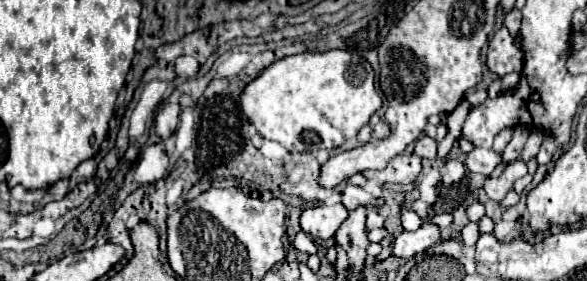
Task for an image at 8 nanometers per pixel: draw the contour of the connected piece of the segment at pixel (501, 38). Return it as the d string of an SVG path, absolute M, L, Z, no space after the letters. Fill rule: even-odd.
M501 26L493 40L489 42L489 50L487 50L487 68L499 76L511 74L511 72L521 72L523 68L523 52L521 48L517 48L513 44L513 38L509 36L507 28ZM519 60L519 66L517 66Z

